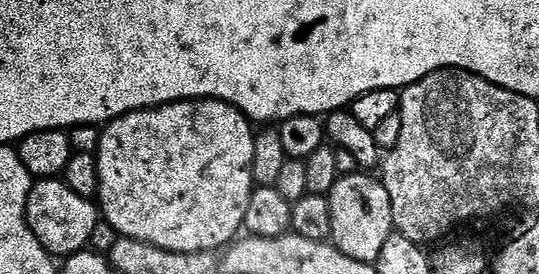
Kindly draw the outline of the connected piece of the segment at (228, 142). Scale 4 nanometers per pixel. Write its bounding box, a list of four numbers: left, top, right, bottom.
[95,100,255,254]

